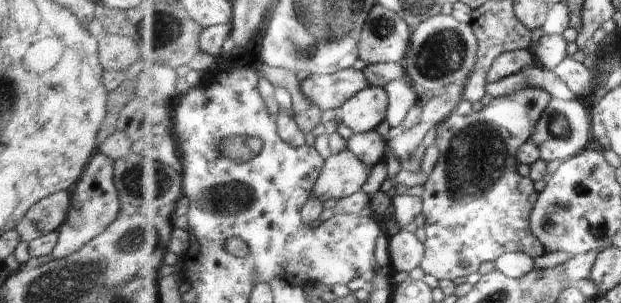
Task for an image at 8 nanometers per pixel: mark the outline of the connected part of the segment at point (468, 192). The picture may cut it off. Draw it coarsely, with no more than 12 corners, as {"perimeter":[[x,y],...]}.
{"perimeter":[[528,88],[439,125],[421,267],[440,281],[534,259],[518,171],[552,97]]}

